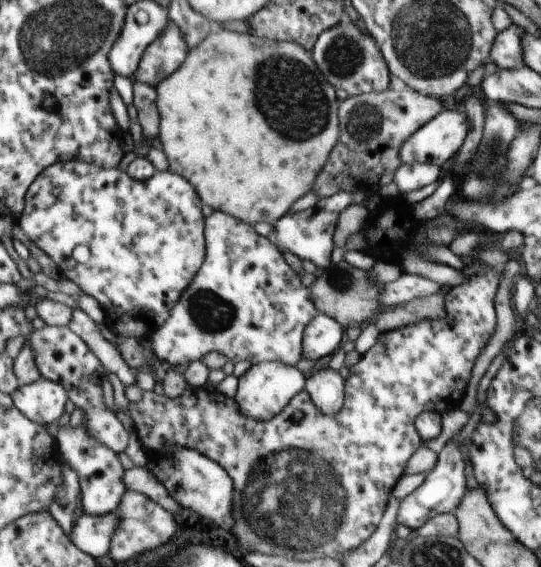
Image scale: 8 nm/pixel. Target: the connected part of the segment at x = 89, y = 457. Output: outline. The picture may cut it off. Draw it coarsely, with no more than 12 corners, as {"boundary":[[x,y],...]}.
{"boundary":[[65,425],[55,440],[78,469],[81,512],[116,512],[127,491],[118,453]]}

